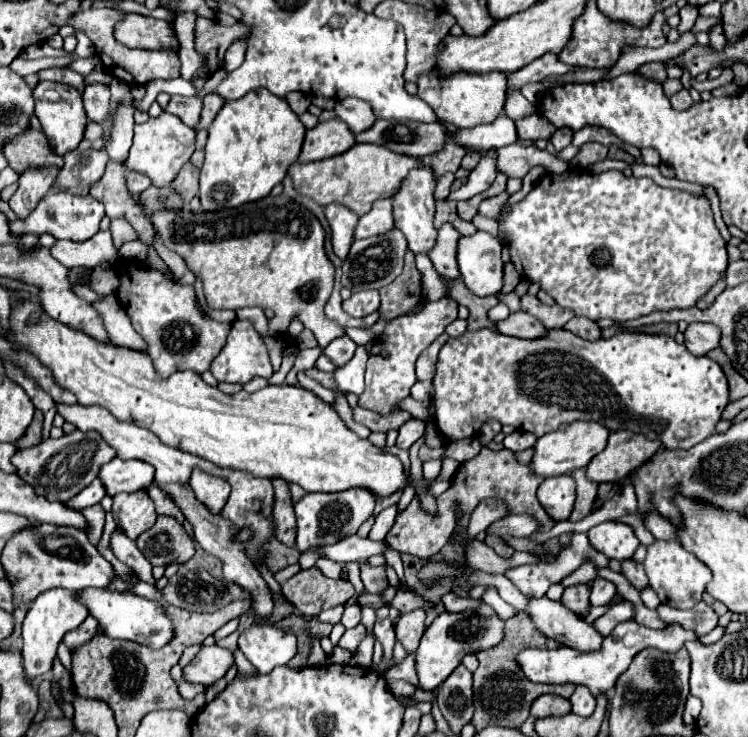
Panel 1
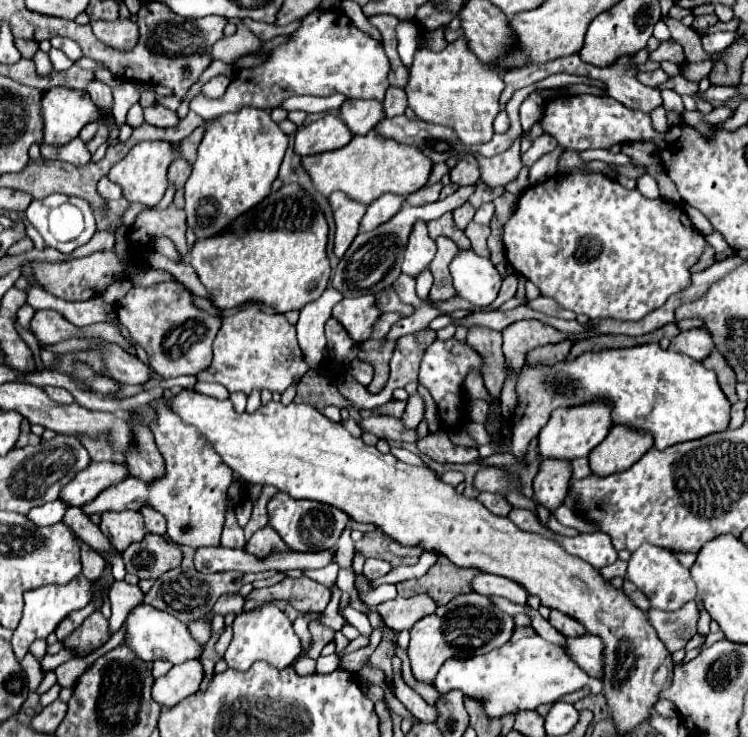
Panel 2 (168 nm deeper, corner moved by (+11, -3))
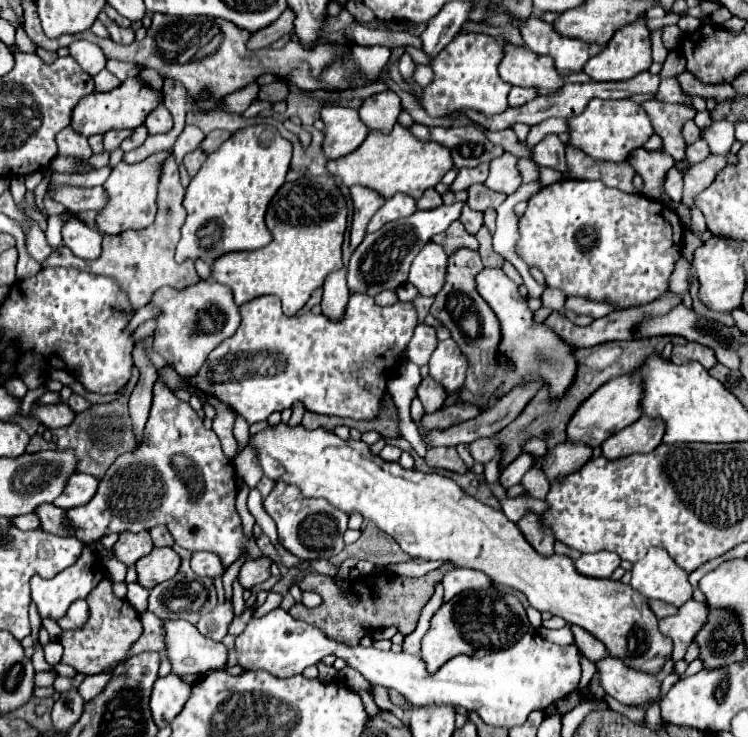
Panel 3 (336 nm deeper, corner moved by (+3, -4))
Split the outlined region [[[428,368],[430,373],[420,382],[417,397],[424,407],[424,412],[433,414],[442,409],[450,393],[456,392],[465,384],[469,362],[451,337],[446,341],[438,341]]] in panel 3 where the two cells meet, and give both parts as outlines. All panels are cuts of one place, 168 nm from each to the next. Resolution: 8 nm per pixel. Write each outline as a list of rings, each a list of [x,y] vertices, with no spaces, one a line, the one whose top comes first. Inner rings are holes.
[[[451,337],[446,341],[438,341],[438,345],[430,357],[428,368],[430,377],[436,383],[441,384],[441,387],[450,394],[465,384],[469,362],[464,352]]]
[[[430,375],[424,378],[417,389],[417,397],[424,407],[426,414],[433,414],[442,409],[449,392],[433,380]]]

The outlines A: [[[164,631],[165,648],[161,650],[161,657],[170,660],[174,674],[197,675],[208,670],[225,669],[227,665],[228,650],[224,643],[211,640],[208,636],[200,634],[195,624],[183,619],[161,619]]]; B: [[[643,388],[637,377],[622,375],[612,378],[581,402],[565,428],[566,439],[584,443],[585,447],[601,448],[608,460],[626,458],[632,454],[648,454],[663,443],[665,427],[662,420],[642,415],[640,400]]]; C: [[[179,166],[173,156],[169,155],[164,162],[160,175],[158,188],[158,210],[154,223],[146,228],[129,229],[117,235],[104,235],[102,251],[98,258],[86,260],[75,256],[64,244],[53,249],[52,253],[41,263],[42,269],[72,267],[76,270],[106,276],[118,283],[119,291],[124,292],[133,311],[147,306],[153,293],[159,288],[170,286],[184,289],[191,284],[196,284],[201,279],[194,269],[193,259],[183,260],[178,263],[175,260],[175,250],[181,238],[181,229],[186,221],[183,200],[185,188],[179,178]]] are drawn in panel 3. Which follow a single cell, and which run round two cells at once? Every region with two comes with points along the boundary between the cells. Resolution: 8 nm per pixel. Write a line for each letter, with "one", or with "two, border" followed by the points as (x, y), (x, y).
A: one
B: two, border (641, 415), (628, 425), (612, 433), (600, 446)
C: one

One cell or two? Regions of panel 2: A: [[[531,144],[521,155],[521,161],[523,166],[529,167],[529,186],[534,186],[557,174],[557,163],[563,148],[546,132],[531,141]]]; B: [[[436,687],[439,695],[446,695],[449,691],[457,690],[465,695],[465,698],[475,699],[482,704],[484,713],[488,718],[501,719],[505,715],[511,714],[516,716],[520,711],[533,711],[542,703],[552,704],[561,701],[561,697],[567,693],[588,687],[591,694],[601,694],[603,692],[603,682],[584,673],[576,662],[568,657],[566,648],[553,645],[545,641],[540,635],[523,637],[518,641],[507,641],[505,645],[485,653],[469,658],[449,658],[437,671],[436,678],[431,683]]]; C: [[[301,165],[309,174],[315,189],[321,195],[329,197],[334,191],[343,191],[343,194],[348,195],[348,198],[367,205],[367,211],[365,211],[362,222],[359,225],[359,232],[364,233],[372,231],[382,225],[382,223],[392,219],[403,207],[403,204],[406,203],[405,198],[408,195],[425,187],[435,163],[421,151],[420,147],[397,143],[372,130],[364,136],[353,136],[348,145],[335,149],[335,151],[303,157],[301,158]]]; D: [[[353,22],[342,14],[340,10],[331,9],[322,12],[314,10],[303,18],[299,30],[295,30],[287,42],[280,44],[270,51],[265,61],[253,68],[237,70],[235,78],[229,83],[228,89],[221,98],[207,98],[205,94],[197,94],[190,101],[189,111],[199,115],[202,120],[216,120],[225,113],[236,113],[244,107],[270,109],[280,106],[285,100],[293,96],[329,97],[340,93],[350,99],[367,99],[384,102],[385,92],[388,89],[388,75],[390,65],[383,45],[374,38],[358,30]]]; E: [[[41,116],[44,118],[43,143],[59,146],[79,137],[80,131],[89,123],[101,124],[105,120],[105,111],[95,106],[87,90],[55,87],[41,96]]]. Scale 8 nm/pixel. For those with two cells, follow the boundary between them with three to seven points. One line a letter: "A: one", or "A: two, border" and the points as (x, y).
A: two, border (558, 146), (550, 152), (543, 154), (529, 167)
B: one
C: two, border (405, 197), (401, 194), (385, 193), (367, 205)
D: one
E: one

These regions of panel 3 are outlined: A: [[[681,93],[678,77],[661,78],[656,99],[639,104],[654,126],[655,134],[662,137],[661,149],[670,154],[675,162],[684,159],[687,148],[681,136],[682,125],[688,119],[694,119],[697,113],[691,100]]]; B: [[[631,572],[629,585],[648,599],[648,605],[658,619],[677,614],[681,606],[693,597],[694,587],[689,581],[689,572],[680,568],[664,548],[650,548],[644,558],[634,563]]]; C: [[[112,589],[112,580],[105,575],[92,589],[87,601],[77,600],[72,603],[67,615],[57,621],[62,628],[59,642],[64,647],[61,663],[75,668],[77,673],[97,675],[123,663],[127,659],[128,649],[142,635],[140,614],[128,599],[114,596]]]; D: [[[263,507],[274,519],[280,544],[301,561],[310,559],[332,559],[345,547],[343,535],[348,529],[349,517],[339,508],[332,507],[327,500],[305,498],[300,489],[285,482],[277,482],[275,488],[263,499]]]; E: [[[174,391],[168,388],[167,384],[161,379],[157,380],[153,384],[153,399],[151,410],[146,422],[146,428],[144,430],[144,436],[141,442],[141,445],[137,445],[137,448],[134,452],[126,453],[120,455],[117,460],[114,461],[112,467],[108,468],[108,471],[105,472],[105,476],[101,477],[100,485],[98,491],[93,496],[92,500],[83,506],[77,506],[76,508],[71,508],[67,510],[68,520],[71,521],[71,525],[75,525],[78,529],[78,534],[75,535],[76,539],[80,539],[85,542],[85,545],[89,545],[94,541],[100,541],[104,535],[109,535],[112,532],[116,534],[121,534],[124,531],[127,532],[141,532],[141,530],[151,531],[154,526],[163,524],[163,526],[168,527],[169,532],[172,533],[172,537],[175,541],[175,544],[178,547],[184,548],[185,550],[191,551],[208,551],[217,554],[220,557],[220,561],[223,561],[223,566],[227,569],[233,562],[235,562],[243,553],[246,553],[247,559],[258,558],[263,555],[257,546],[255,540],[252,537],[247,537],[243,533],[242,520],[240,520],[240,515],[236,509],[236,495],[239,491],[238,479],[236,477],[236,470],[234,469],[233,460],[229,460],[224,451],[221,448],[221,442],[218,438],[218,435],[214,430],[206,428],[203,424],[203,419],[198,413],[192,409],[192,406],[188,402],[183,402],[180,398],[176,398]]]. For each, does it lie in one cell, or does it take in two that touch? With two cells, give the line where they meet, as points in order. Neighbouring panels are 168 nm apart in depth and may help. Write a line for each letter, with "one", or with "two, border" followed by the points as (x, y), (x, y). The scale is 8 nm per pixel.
A: two, border (656, 99), (683, 102), (691, 105)
B: two, border (648, 599), (660, 599), (679, 608)
C: two, border (87, 601), (89, 613), (87, 622), (74, 630), (62, 631)
D: one
E: one

